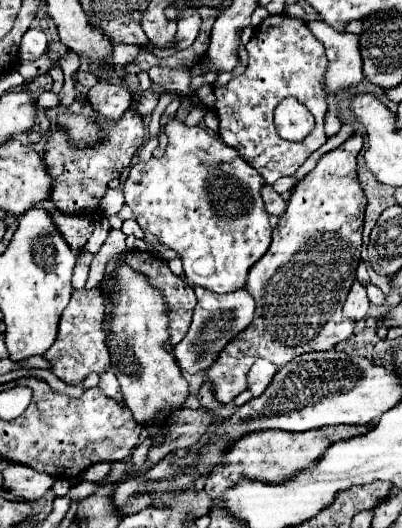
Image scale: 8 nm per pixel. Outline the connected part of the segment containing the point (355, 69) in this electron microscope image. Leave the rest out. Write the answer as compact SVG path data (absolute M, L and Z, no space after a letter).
M316 21L316 23L308 23L310 31L316 35L316 39L320 39L326 47L326 57L328 57L328 71L324 73L324 93L326 93L326 101L328 101L328 111L324 117L324 127L326 135L332 137L340 131L342 123L340 123L340 105L336 101L336 95L344 89L356 87L362 81L362 59L360 59L360 45L358 45L358 35L346 33L346 31L334 31L332 27L328 27L328 23L324 21Z

